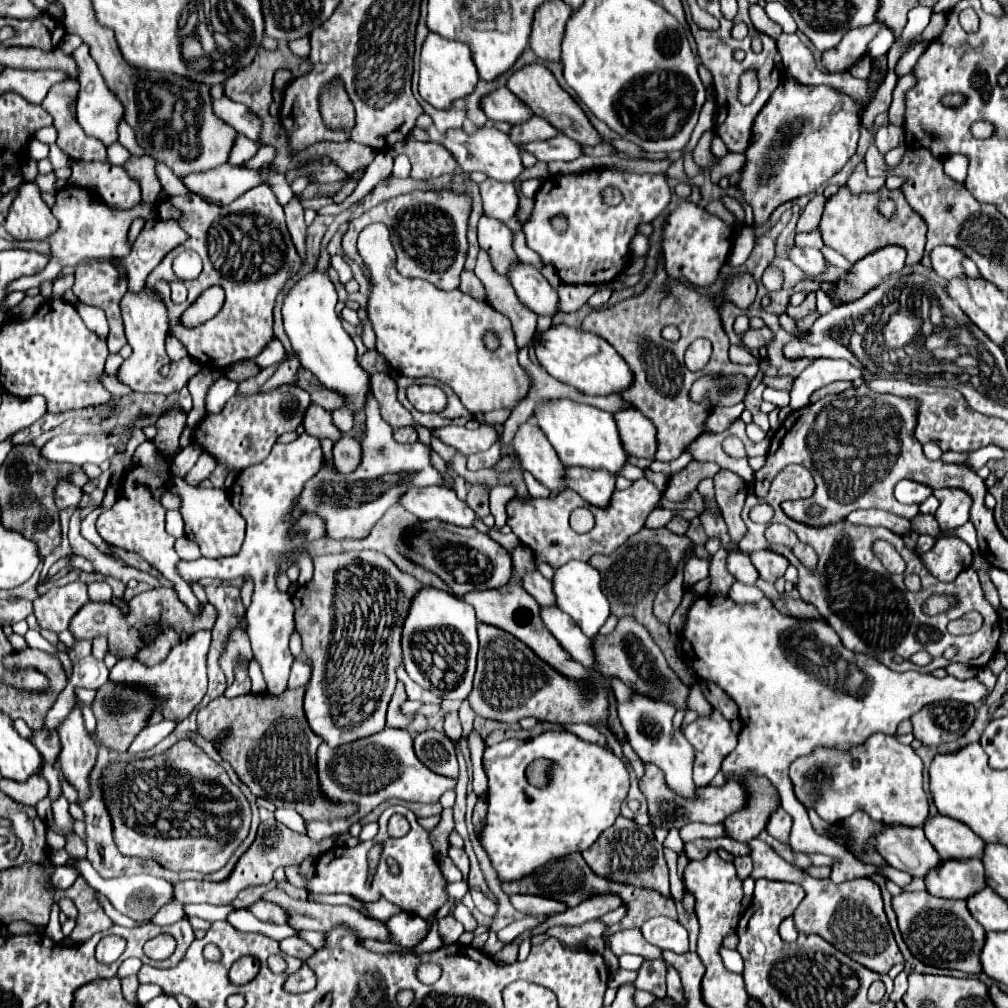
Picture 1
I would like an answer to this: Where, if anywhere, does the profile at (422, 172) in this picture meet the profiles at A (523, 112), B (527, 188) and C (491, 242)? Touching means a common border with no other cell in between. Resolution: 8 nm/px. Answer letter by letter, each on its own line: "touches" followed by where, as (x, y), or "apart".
A: apart
B: apart
C: apart

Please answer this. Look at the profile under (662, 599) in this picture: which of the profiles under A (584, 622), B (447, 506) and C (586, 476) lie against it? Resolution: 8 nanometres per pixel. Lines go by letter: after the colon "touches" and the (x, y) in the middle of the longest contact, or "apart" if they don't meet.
A: apart
B: apart
C: apart

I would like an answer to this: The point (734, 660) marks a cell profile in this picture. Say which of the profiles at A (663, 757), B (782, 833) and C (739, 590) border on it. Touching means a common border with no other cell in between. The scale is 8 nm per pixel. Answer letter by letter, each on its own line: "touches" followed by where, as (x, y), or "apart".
A: apart
B: touches (792, 822)
C: touches (746, 603)

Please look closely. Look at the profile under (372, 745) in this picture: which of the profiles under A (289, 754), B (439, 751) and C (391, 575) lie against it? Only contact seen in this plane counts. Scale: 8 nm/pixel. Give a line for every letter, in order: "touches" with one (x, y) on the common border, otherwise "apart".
A: touches (330, 797)
B: touches (427, 766)
C: touches (353, 742)

